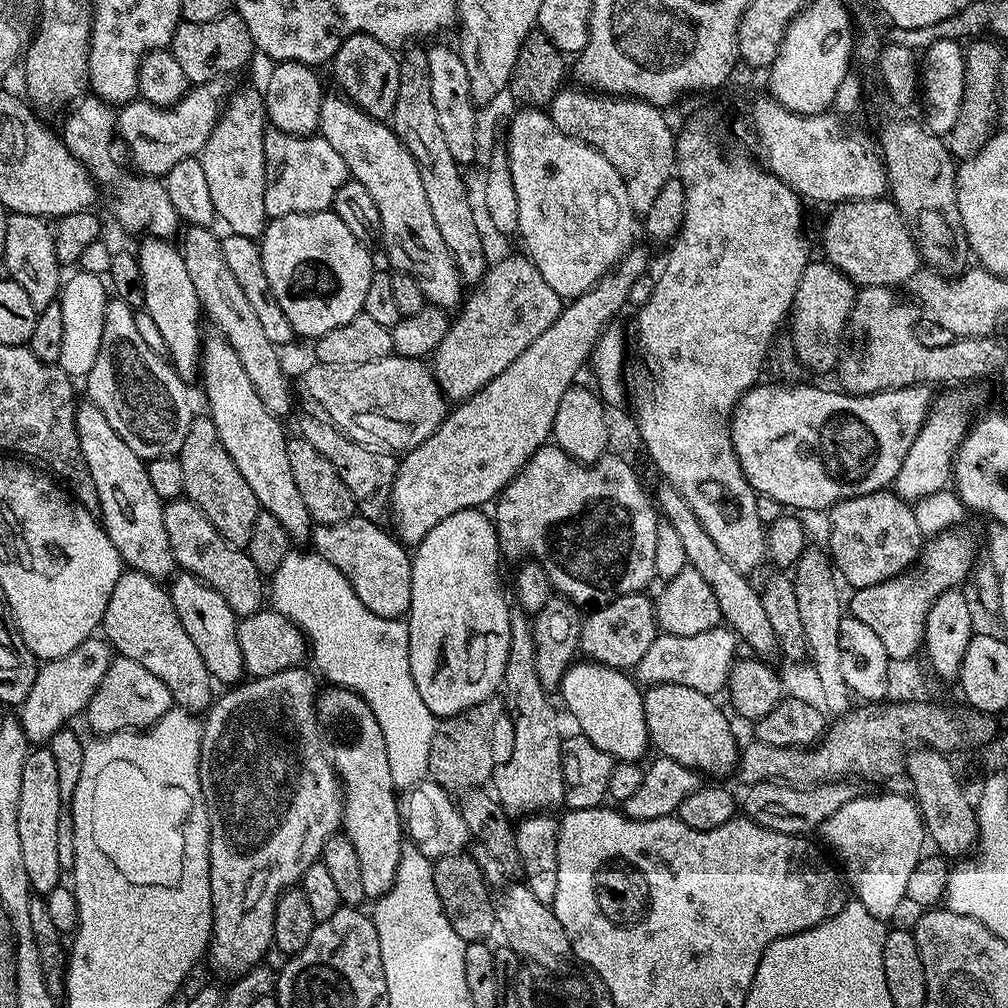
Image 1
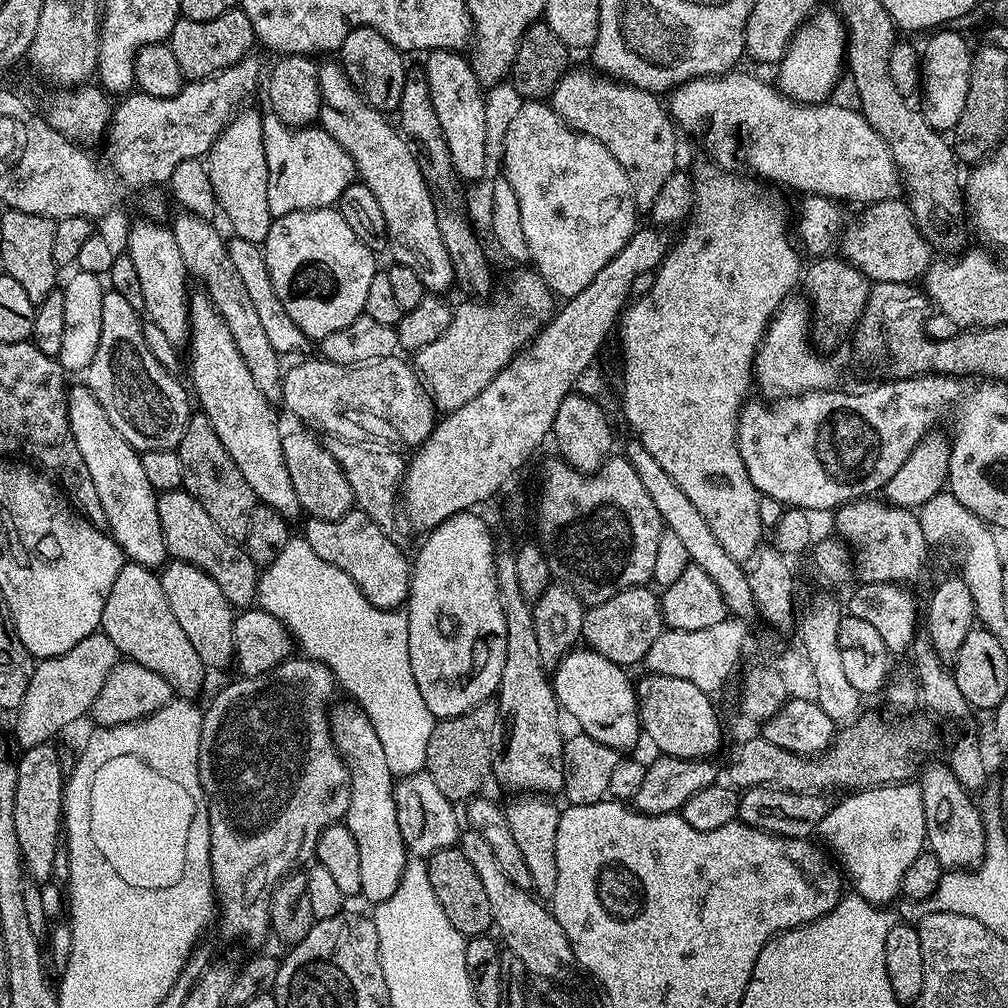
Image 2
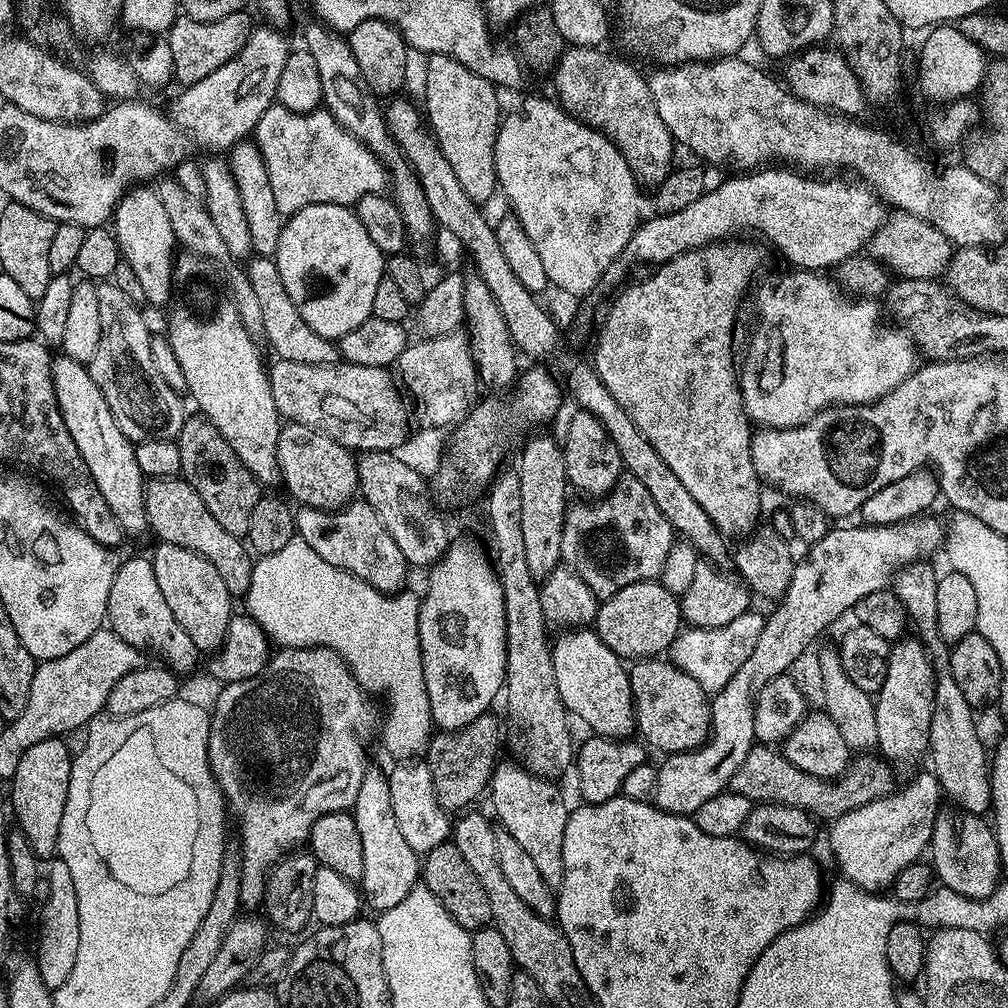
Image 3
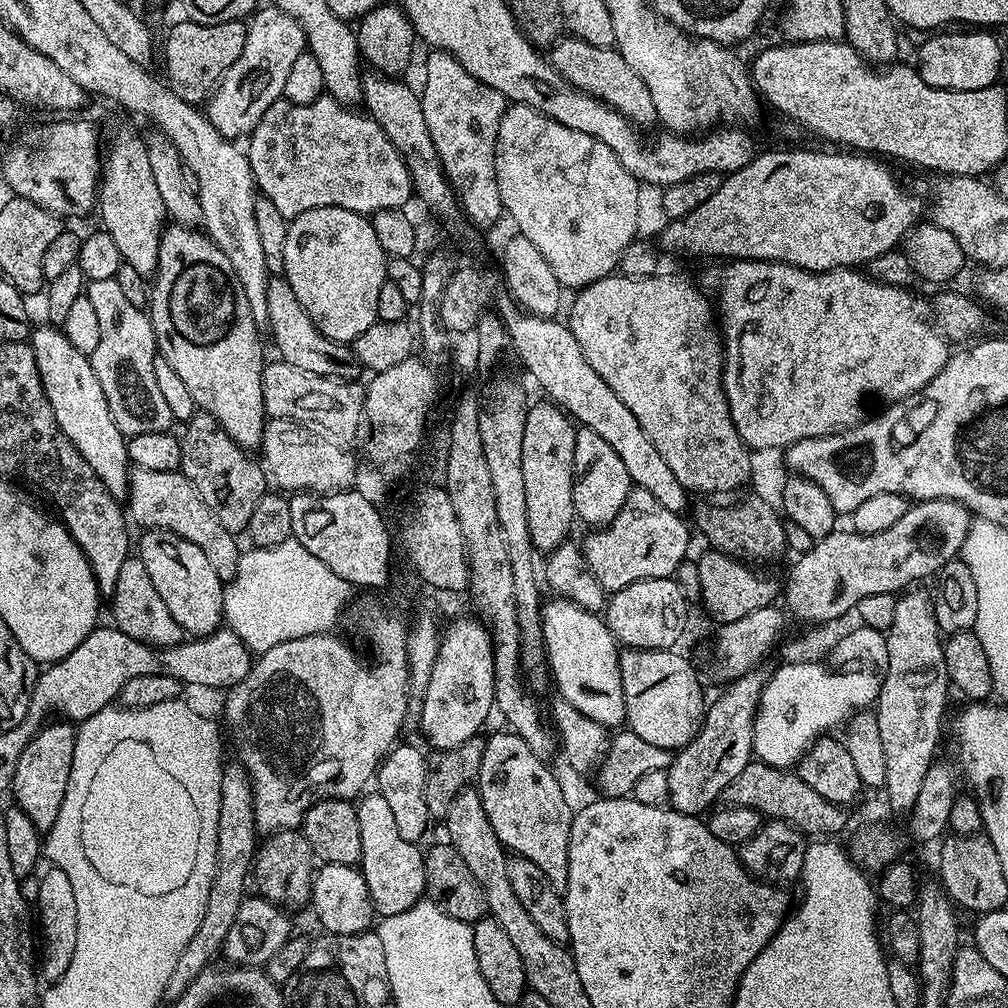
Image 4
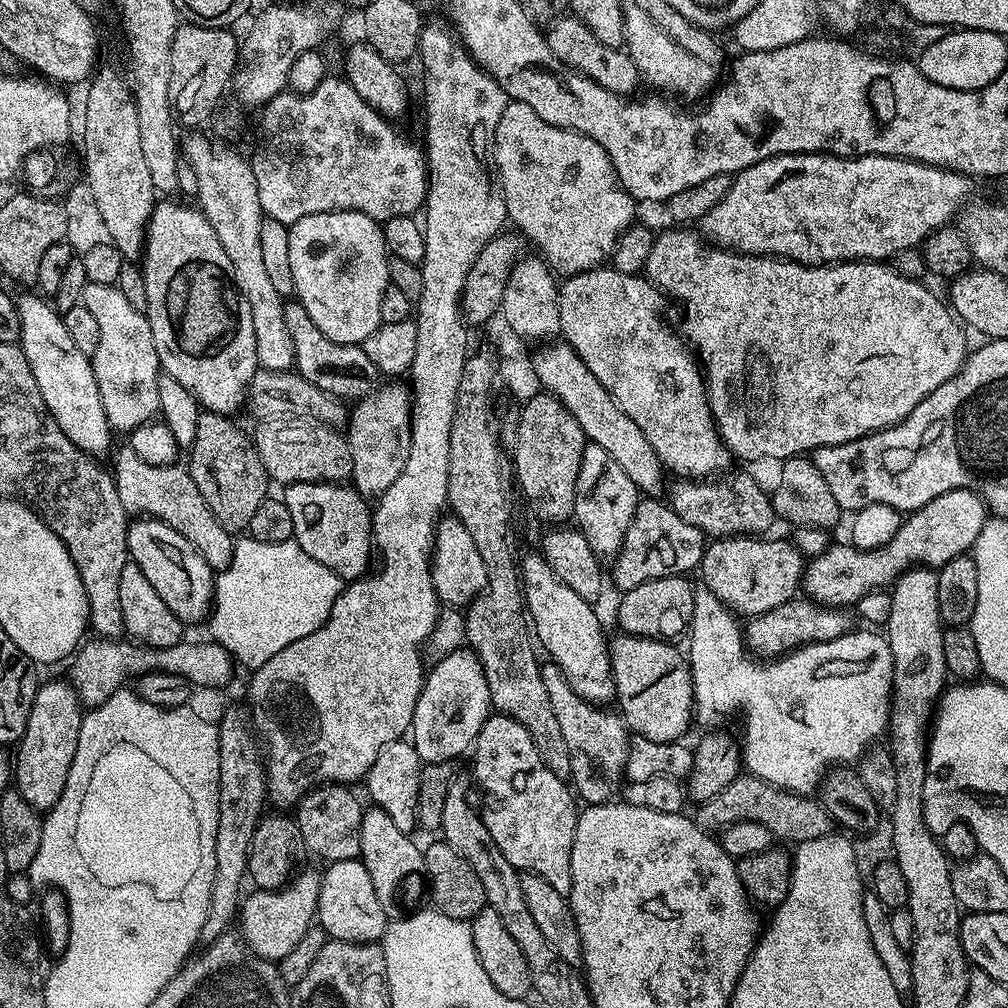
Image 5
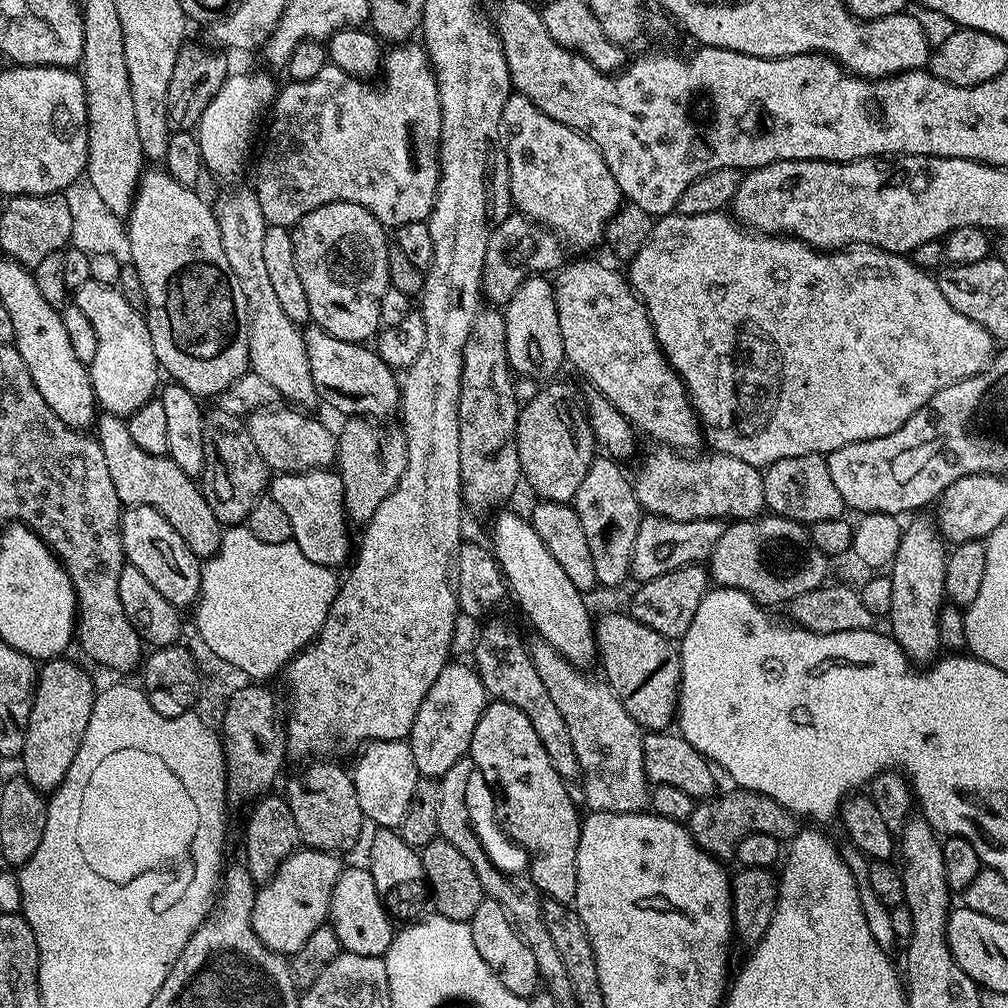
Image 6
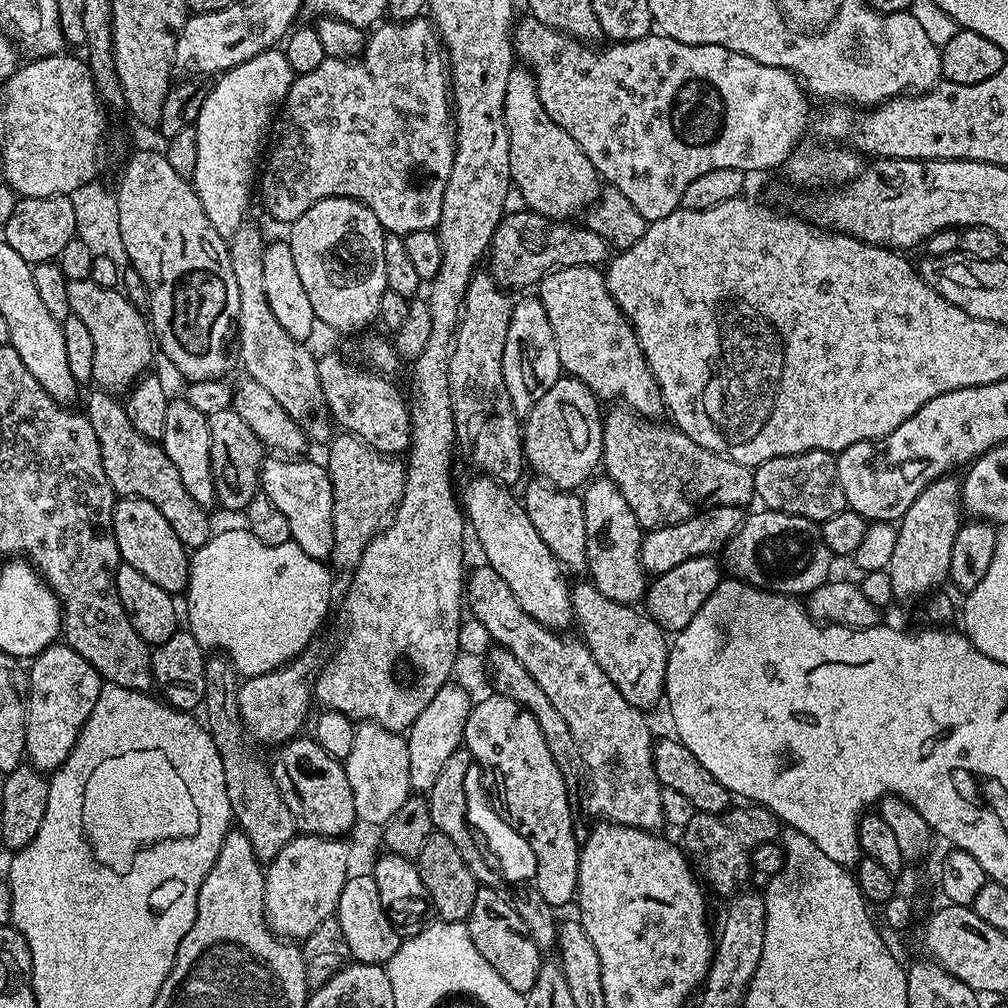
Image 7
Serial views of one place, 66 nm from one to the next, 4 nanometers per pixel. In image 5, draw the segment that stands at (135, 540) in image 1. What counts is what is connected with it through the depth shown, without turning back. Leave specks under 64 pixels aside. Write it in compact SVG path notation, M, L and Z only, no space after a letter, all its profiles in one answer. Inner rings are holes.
M17 295L15 302L22 322L18 343L26 354L26 362L30 362L30 371L38 382L42 402L46 402L46 410L50 410L54 422L62 426L62 434L66 434L70 442L91 456L103 457L103 452L113 447L114 430L108 425L106 410L102 410L102 394L98 394L91 359L82 354L74 338L70 338L63 315L43 295L35 295Z

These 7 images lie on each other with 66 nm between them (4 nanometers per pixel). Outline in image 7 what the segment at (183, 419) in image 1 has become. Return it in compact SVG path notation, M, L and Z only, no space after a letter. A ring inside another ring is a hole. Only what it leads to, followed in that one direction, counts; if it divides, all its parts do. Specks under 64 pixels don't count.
M92 279L70 280L68 289L72 315L82 318L90 334L94 334L92 380L100 383L97 385L103 391L113 394L131 389L136 381L149 371L148 363L152 360L152 348L154 352L154 336L145 313L136 309L122 291L98 286L98 282Z

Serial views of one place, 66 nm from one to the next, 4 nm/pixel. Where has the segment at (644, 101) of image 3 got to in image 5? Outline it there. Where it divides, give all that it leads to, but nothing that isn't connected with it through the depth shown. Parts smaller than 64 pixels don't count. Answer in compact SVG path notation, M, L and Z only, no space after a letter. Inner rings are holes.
M565 14L558 17L547 25L546 35L550 51L554 53L554 58L566 66L576 69L586 78L598 82L606 90L610 90L619 96L631 97L632 92L639 84L642 84L642 77L632 57L628 55L623 47L611 48L606 46L606 42L598 42L594 38L594 32L590 26L583 24L577 16Z

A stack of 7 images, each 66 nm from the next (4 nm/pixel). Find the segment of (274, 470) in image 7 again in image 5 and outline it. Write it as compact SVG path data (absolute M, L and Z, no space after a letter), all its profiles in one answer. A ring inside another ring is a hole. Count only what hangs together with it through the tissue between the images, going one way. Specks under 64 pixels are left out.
M302 482L283 489L282 499L294 521L294 539L315 562L329 567L344 582L360 579L374 560L370 504L344 482ZM348 487L348 488L347 488Z

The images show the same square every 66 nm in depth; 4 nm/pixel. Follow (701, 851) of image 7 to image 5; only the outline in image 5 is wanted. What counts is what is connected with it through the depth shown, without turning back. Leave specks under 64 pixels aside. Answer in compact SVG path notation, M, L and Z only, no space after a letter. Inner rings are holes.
M741 774L714 798L699 801L694 819L697 826L705 832L715 833L717 830L729 828L731 824L741 824L743 820L762 822L769 828L773 837L780 842L792 840L796 844L806 842L810 838L822 838L833 831L834 821L819 799L808 794L788 792L785 788L775 788L770 782L751 774Z

